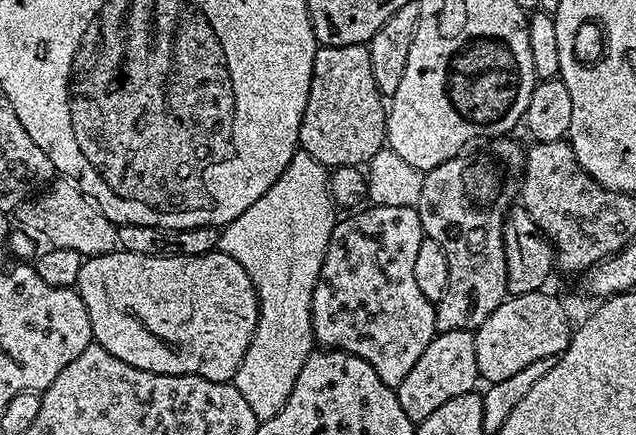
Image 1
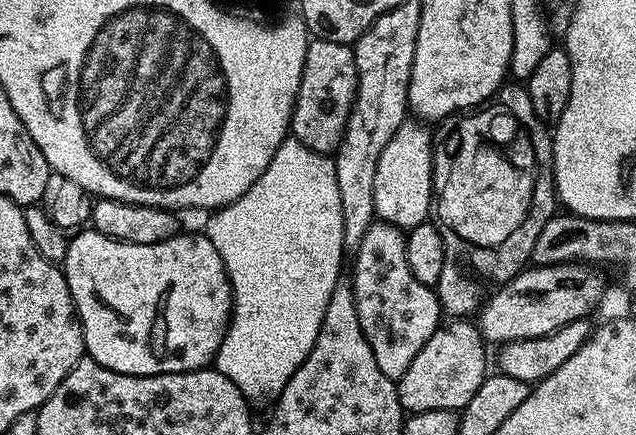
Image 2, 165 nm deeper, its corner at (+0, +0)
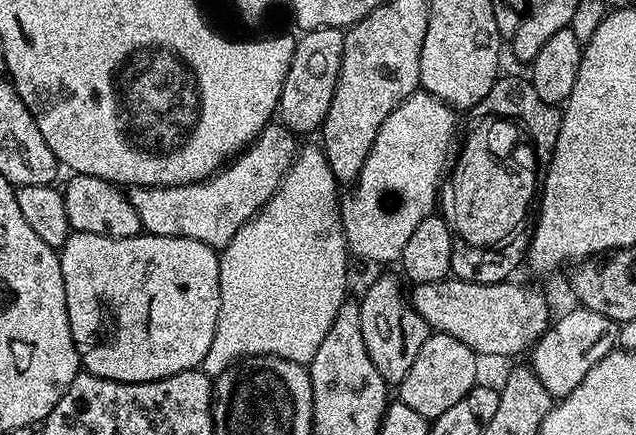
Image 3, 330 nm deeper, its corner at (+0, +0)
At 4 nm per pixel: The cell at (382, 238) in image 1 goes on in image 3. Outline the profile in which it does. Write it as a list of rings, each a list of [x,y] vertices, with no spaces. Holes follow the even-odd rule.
[[[380,276],[368,289],[364,292],[364,297],[359,297],[360,313],[362,314],[362,342],[366,342],[366,354],[370,354],[370,362],[374,362],[374,366],[378,366],[378,374],[382,374],[382,378],[388,381],[389,385],[398,386],[406,378],[406,374],[410,374],[410,366],[414,366],[414,358],[418,358],[418,350],[422,350],[422,342],[426,342],[426,338],[430,335],[430,329],[426,321],[422,318],[422,314],[418,314],[412,309],[409,297],[406,292],[400,289],[400,284],[392,276]]]

